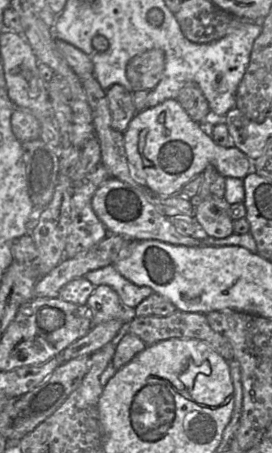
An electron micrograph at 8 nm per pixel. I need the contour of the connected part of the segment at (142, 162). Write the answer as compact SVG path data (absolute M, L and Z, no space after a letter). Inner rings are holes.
M167 99L155 107L137 112L123 134L126 157L135 178L162 196L180 194L182 188L196 176L202 174L208 165L214 166L218 174L225 178L244 179L255 171L253 161L238 148L226 148L216 144L209 131L193 121L177 99Z

